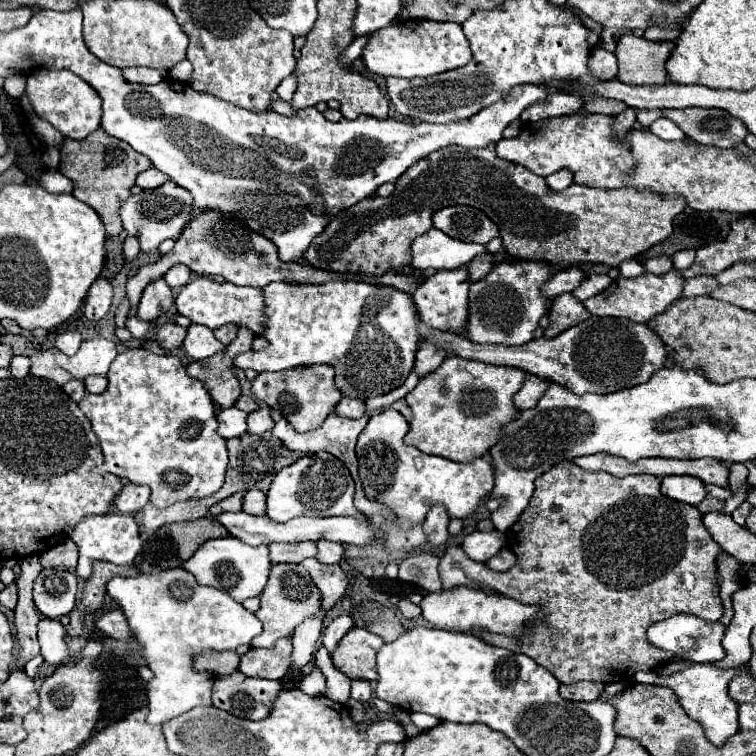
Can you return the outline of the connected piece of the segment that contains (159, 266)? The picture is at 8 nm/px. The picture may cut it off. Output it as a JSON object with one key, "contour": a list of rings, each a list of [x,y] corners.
{"contour":[[[212,208],[212,210],[204,210],[202,214],[198,212],[186,224],[184,232],[180,234],[180,238],[176,240],[174,248],[168,254],[164,254],[156,264],[142,266],[138,270],[138,274],[128,280],[128,300],[130,300],[132,310],[138,306],[142,288],[148,282],[152,282],[152,280],[162,278],[170,270],[170,266],[176,266],[176,264],[186,264],[196,274],[222,276],[222,278],[226,278],[226,282],[232,282],[236,286],[258,286],[258,288],[268,286],[272,280],[292,280],[292,282],[298,282],[298,284],[322,284],[322,282],[336,280],[336,278],[342,278],[342,280],[356,278],[356,280],[366,280],[370,284],[394,286],[398,290],[408,290],[408,292],[412,290],[412,286],[420,284],[420,280],[412,278],[412,274],[394,274],[394,272],[388,272],[388,274],[384,274],[380,278],[374,278],[374,276],[354,276],[354,274],[322,272],[322,270],[312,268],[308,264],[282,262],[278,258],[278,250],[276,250],[274,242],[270,242],[262,234],[250,230],[246,224],[242,224],[242,222],[230,218],[230,216],[224,216],[218,208]]]}

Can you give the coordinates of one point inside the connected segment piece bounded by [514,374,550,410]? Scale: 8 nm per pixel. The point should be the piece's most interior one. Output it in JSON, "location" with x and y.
{"location":[532,390]}

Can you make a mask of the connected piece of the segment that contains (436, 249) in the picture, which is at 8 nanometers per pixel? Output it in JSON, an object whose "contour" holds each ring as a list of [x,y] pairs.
{"contour":[[[430,228],[426,234],[418,236],[412,244],[412,268],[416,270],[454,270],[472,262],[478,254],[486,252],[484,244],[468,244],[450,238],[442,230]]]}

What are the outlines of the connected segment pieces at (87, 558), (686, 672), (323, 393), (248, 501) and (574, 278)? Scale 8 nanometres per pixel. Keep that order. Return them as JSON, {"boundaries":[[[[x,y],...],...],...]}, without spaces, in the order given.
{"boundaries":[[[[104,514],[104,516],[88,516],[84,518],[70,534],[70,540],[78,546],[80,558],[78,558],[78,576],[86,579],[91,575],[92,563],[96,560],[106,560],[106,562],[116,562],[116,564],[132,564],[138,550],[140,550],[140,540],[138,540],[138,524],[132,516],[128,514]]],[[[692,664],[672,676],[658,676],[656,672],[636,672],[634,680],[636,682],[650,682],[650,684],[662,684],[662,686],[670,686],[678,698],[680,704],[684,706],[686,714],[690,718],[696,718],[704,730],[706,730],[706,738],[716,744],[722,746],[732,734],[738,732],[738,704],[728,696],[728,682],[734,678],[734,674],[740,674],[742,670],[722,670],[716,668],[714,664]]],[[[328,364],[298,366],[282,372],[262,372],[252,382],[252,392],[270,408],[280,410],[280,414],[292,424],[296,432],[316,430],[326,420],[326,416],[334,412],[342,398],[342,392],[334,384],[334,368]]],[[[250,488],[244,494],[244,502],[242,502],[242,510],[254,516],[262,516],[264,514],[264,498],[266,494],[258,488]]],[[[568,268],[568,270],[560,270],[556,272],[550,282],[546,282],[546,286],[542,288],[546,298],[556,298],[564,292],[572,292],[580,282],[584,280],[584,272],[580,268]]]]}

